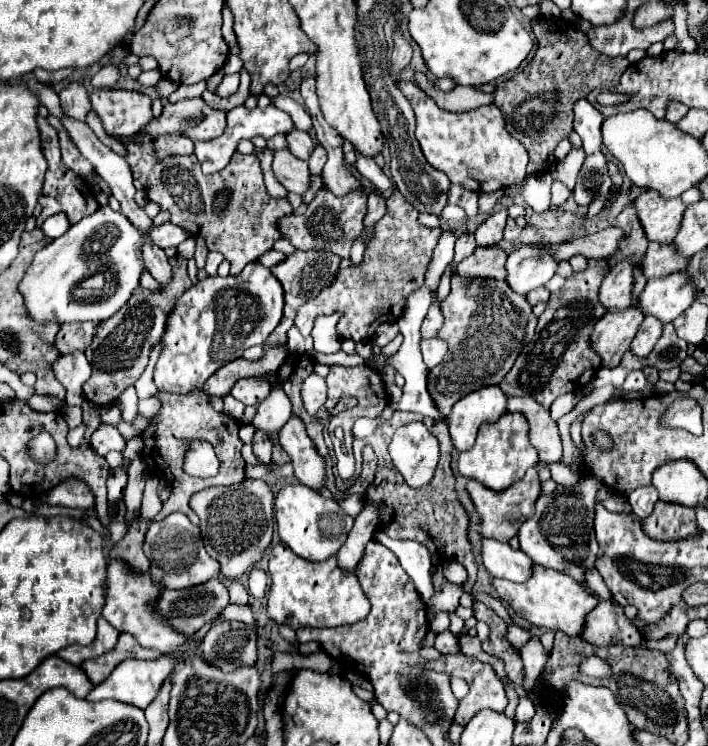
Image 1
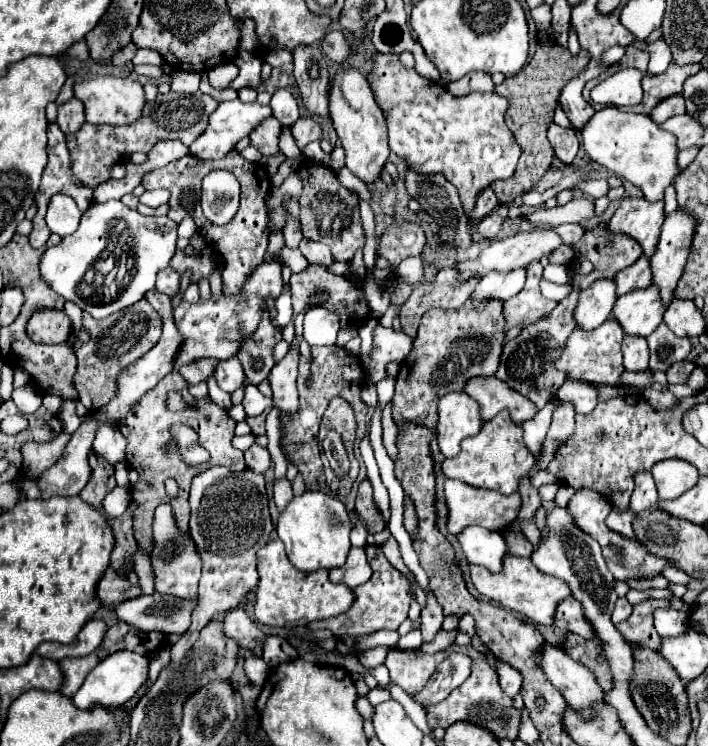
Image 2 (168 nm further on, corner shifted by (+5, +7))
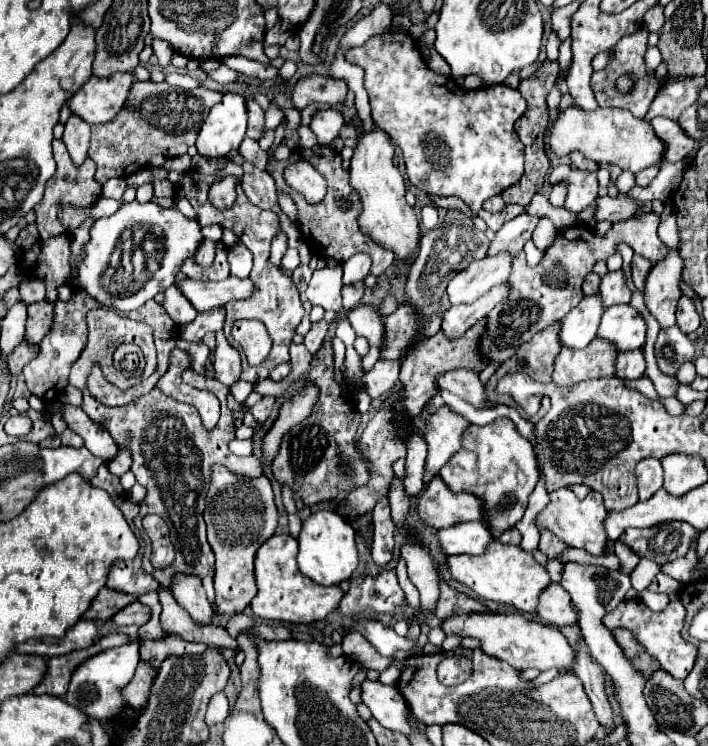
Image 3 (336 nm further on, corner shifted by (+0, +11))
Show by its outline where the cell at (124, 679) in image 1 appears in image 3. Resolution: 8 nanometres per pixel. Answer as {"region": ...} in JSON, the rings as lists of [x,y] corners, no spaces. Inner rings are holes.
{"region":[[[131,641],[129,645],[113,647],[105,653],[99,653],[97,657],[91,657],[85,661],[85,665],[77,667],[77,673],[73,673],[73,681],[69,683],[67,691],[67,703],[81,709],[93,719],[113,719],[123,713],[125,699],[123,689],[131,683],[135,671],[139,665],[139,643]]]}

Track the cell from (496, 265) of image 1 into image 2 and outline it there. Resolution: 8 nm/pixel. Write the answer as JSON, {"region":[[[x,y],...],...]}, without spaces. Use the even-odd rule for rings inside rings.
{"region":[[[456,267],[440,269],[430,283],[418,285],[400,309],[400,325],[408,337],[416,337],[420,319],[430,309],[458,309],[472,295],[478,279],[456,283]]]}

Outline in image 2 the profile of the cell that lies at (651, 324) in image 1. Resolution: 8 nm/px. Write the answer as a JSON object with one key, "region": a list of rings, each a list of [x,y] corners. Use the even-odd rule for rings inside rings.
{"region":[[[624,337],[622,343],[624,353],[624,369],[632,373],[640,373],[648,369],[648,343],[644,337]]]}

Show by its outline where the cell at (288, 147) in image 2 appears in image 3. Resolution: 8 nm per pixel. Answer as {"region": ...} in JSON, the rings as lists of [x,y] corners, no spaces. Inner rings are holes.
{"region":[[[299,127],[299,149],[309,149],[317,143],[317,139],[313,137],[313,131],[309,127]]]}

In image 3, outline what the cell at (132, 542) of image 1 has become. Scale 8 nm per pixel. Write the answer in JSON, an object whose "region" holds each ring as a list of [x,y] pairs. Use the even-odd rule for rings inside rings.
{"region":[[[103,587],[99,591],[99,595],[95,597],[95,603],[85,611],[85,619],[93,619],[93,621],[107,621],[111,619],[119,609],[123,609],[125,605],[133,603],[137,599],[137,595],[129,595],[123,591],[115,591],[109,587]]]}

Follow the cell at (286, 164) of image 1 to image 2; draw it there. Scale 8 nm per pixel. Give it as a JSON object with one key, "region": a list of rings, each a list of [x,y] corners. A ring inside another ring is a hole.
{"region":[[[266,117],[252,133],[250,133],[250,141],[252,145],[262,153],[262,155],[274,155],[278,153],[278,137],[280,137],[280,123],[274,117]]]}

